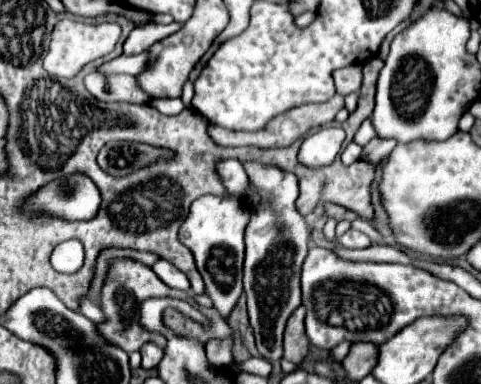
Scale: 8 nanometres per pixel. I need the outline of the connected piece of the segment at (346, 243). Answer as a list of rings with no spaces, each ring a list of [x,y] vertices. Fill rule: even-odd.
[[[348,230],[344,236],[338,238],[338,244],[344,246],[344,248],[366,248],[370,246],[370,238],[362,232],[356,232],[356,230]]]

